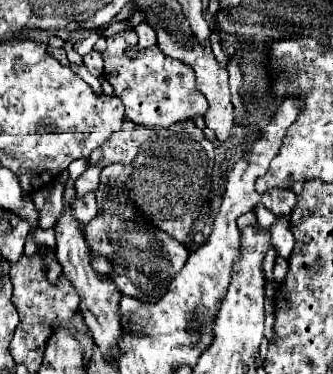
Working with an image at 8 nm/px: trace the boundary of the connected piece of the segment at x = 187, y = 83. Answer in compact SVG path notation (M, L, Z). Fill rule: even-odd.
M133 30L119 32L107 38L107 48L101 54L105 64L103 76L109 80L115 94L123 100L125 116L145 128L169 128L175 122L205 114L207 100L203 94L199 94L199 90L195 90L195 74L191 74L191 68L183 66L183 62L167 58L157 46L139 50L137 56L131 58L127 56L127 50L135 46L135 42L137 36Z

